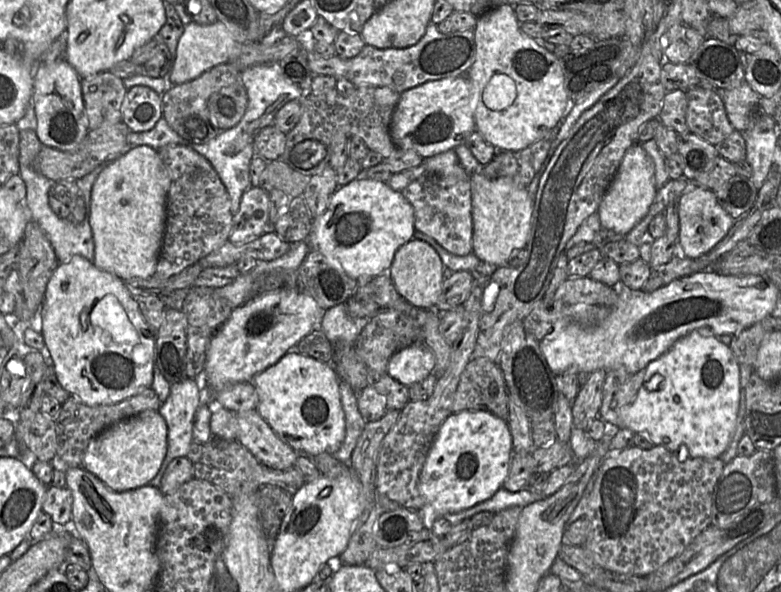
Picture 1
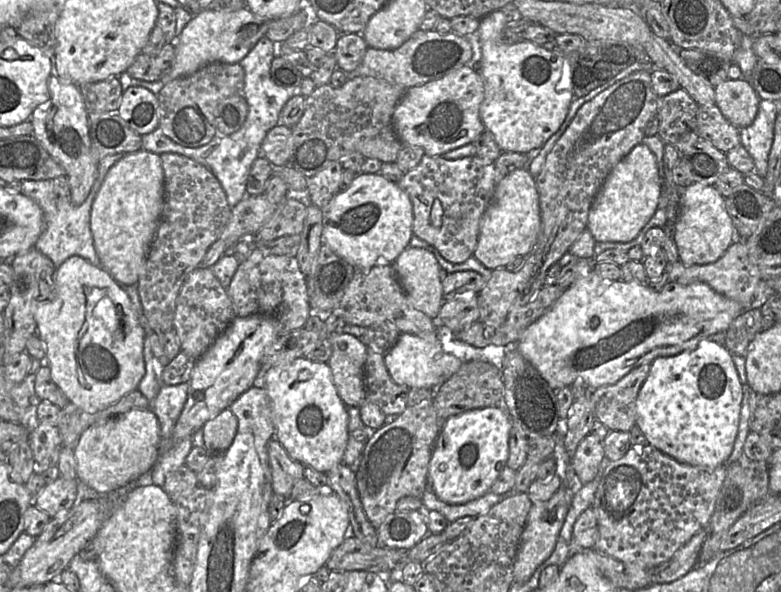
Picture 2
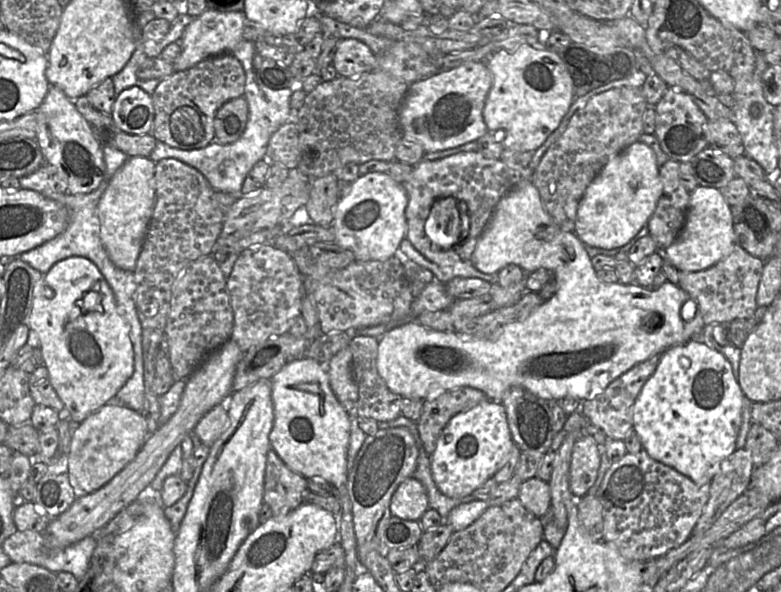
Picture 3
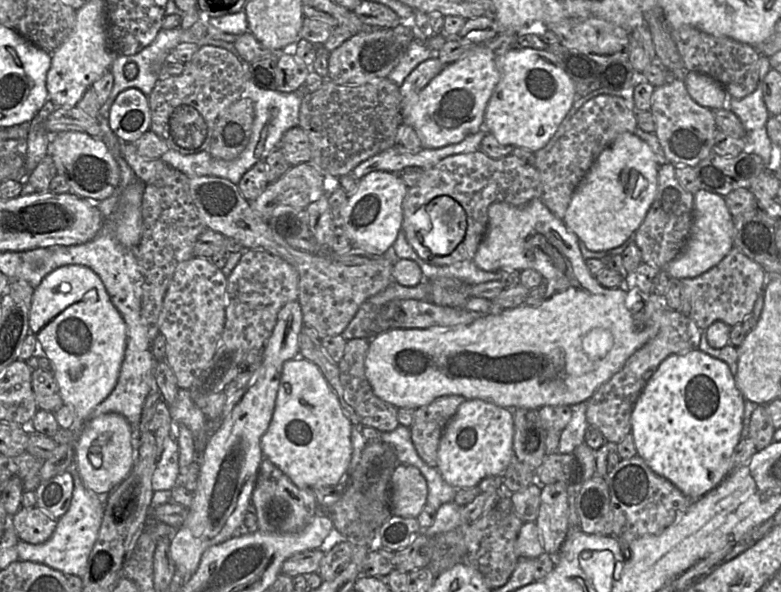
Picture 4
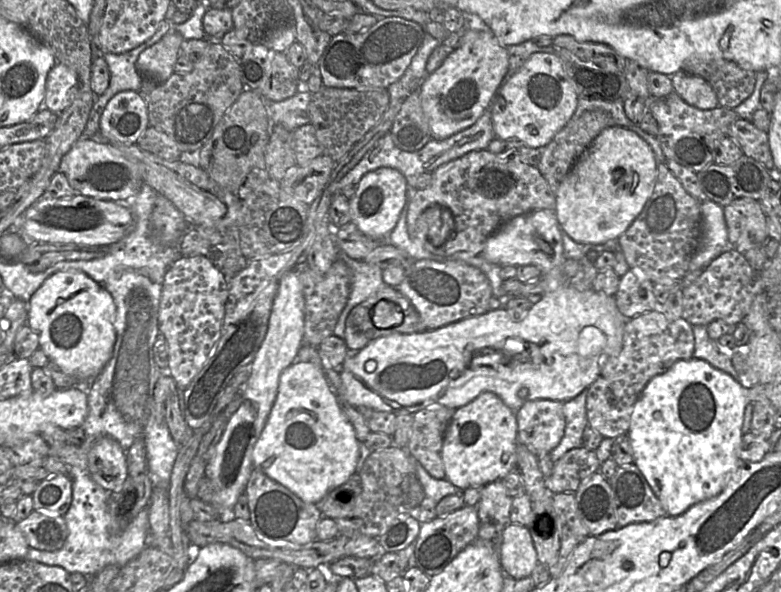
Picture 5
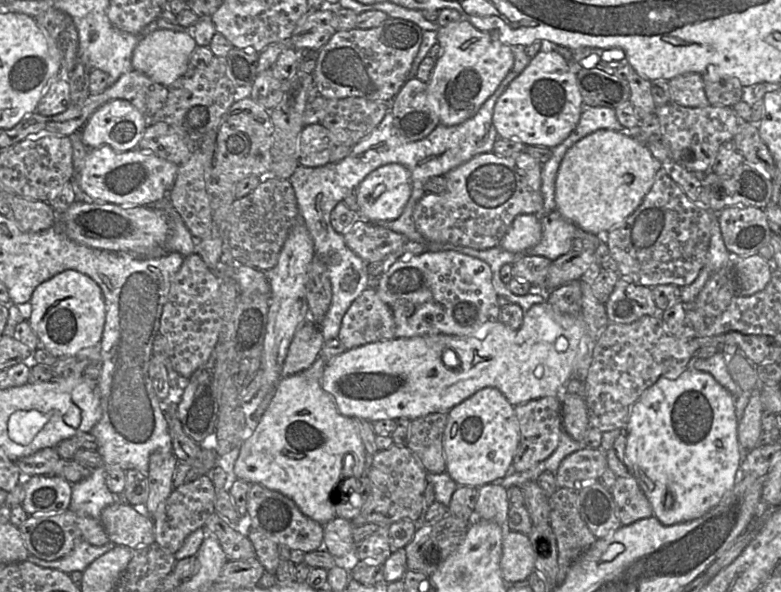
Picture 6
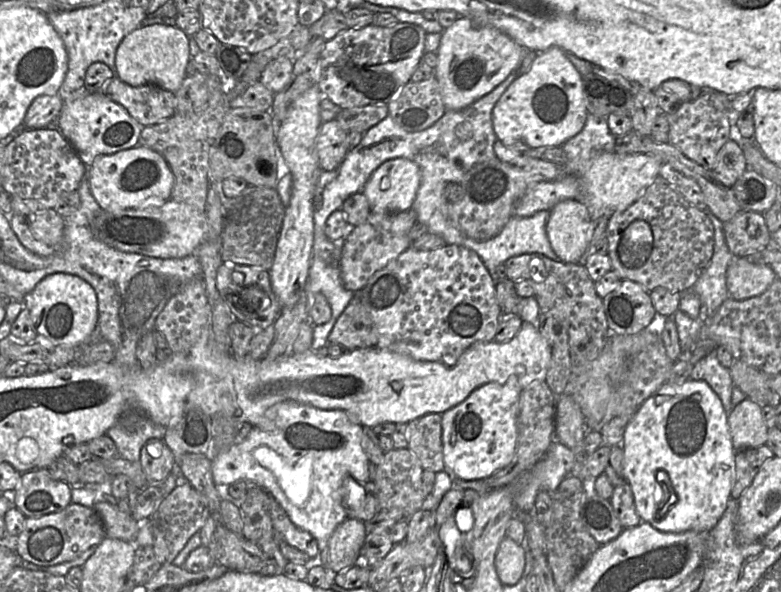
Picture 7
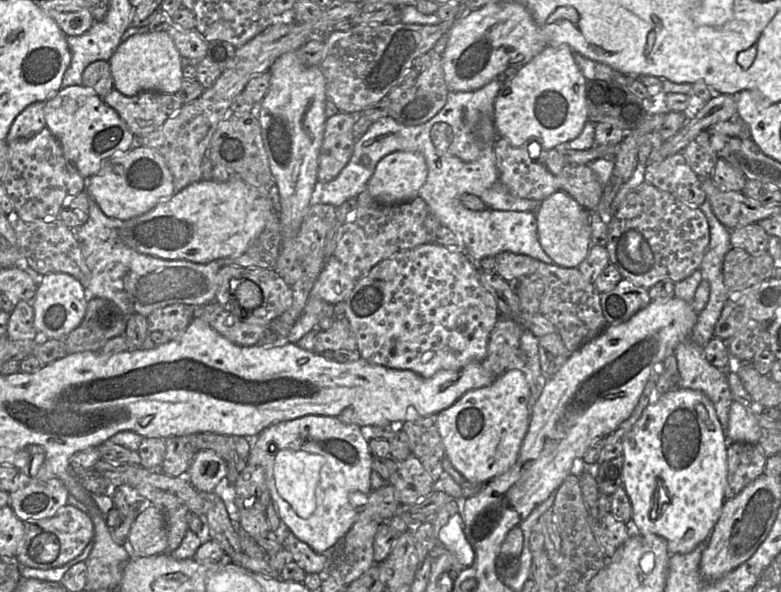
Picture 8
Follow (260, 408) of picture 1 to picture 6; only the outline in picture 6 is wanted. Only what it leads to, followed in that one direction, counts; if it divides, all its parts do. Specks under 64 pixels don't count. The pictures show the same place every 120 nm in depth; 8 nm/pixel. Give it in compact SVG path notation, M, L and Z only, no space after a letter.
M318 358L309 368L280 379L256 429L241 443L233 467L236 479L257 483L287 496L304 515L322 525L336 517L332 503L334 490L346 475L361 478L366 462L366 450L356 424L351 417L339 412L332 396L322 387L326 364L322 358Z

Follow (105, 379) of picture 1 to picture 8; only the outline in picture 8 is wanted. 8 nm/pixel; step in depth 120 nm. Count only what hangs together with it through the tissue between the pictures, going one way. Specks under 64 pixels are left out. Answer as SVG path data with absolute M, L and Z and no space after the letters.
M48 273L42 275L30 302L33 307L33 322L43 339L64 339L82 321L88 293L83 284L67 273Z

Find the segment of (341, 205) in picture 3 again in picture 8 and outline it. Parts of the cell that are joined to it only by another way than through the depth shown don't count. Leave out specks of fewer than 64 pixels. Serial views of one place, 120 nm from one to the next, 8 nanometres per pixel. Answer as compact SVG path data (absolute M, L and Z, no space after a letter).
M395 151L384 156L376 165L367 190L385 204L399 204L418 196L428 175L422 154Z

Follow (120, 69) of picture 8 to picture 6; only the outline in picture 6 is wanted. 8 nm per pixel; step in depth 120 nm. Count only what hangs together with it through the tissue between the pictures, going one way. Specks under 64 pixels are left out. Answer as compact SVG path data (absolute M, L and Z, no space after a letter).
M161 29L145 36L135 47L131 59L133 70L139 71L153 81L166 87L184 77L190 62L190 55L197 43L188 32Z

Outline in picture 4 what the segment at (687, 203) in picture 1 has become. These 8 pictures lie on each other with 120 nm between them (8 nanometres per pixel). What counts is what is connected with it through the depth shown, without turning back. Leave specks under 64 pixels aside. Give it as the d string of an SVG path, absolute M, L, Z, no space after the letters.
M699 189L694 194L693 221L683 251L663 268L670 276L694 278L716 266L733 248L733 223L725 198Z

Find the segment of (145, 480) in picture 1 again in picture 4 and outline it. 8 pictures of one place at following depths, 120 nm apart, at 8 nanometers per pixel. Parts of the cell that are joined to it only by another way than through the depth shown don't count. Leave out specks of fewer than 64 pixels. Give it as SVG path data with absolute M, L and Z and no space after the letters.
M113 412L87 420L79 433L75 461L84 486L101 496L107 496L127 477L134 463L132 431L128 421Z

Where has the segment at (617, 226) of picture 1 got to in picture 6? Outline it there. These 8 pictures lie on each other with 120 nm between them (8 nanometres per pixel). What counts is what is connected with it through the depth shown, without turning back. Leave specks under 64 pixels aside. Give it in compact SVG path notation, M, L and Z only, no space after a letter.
M597 130L566 152L556 176L556 210L588 233L607 233L630 216L654 183L661 162L631 136Z

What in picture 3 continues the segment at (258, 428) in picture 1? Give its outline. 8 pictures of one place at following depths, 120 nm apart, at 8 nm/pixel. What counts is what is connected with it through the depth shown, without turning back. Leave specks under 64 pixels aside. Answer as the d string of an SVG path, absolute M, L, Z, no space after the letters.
M270 449L264 476L263 501L271 508L273 517L285 516L302 505L307 489L307 479L292 471Z

